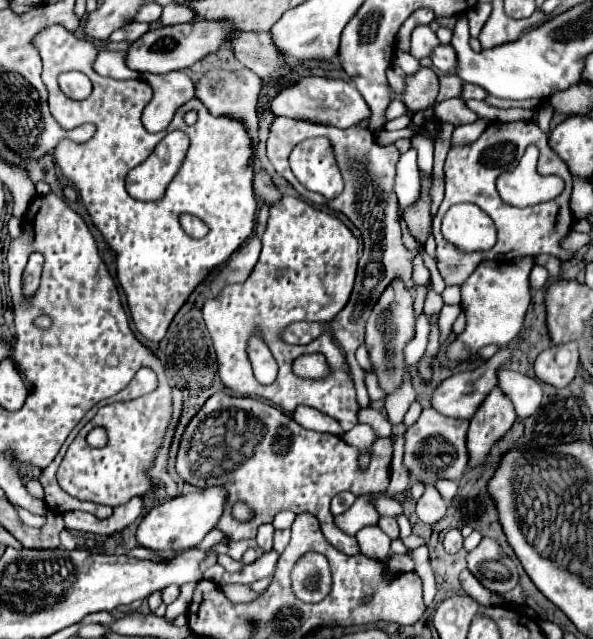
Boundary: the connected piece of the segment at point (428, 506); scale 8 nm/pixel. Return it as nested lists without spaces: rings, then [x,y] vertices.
[[[426,487],[424,495],[418,499],[416,505],[416,515],[422,523],[436,523],[444,517],[446,513],[446,501],[440,497],[440,493],[434,487]]]

